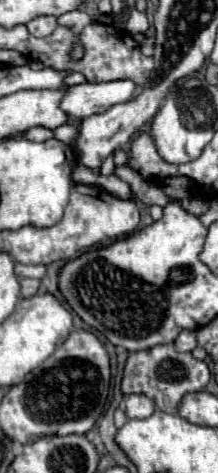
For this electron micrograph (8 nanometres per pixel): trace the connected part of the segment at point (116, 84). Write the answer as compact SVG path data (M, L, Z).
M122 79L110 83L82 83L68 89L70 93L66 93L66 101L62 101L62 109L66 109L72 119L86 119L104 113L112 105L130 101L136 85L130 79Z

